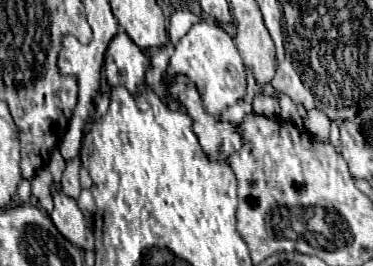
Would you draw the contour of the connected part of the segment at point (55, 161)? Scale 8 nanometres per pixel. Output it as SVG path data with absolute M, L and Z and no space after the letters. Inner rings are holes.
M55 149L53 155L51 155L51 161L49 161L49 171L53 175L53 183L59 183L61 175L63 175L63 169L65 169L65 161L63 161L61 153Z

